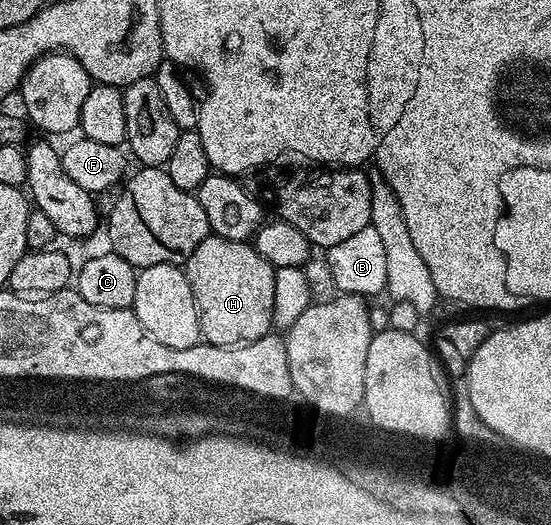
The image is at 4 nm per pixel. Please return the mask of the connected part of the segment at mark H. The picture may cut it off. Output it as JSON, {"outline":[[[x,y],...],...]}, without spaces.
{"outline":[[[209,235],[189,255],[185,272],[199,312],[199,331],[209,345],[247,345],[273,329],[275,268],[256,251],[254,244]]]}

